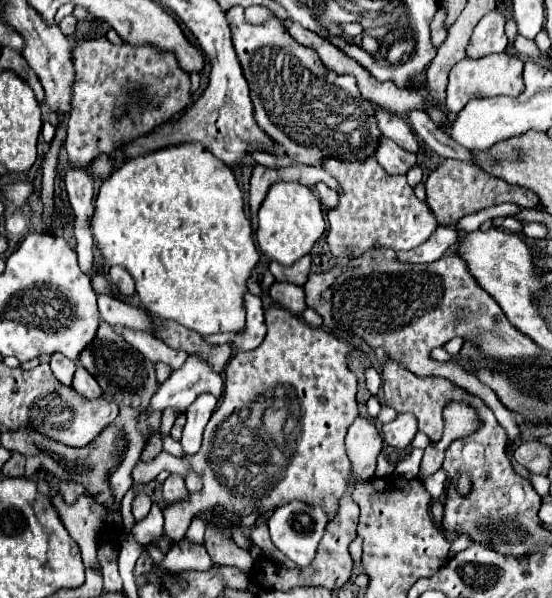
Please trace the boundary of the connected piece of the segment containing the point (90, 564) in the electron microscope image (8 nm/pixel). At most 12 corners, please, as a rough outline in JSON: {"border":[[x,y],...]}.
{"border":[[50,487],[64,527],[82,551],[84,567],[100,571],[96,535],[104,507],[88,495],[68,505]]}

